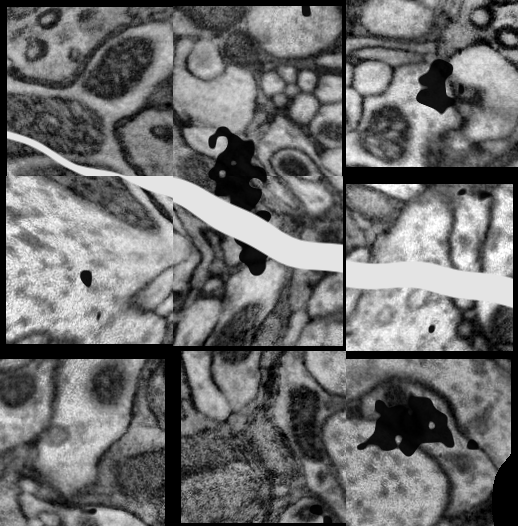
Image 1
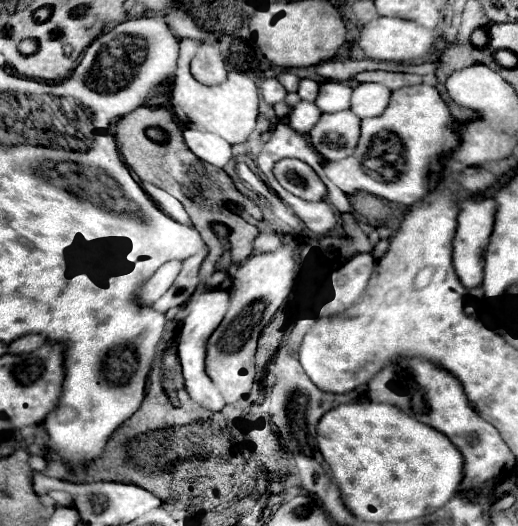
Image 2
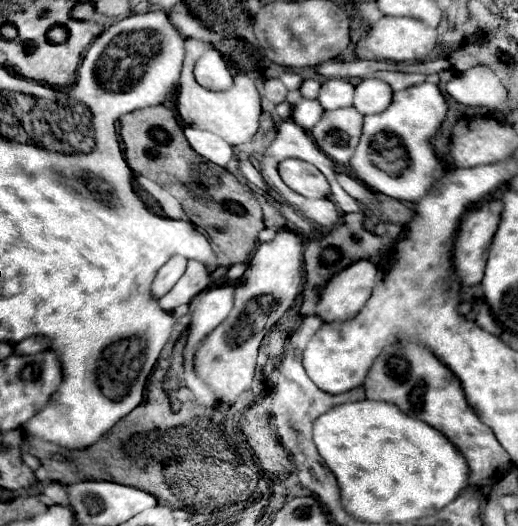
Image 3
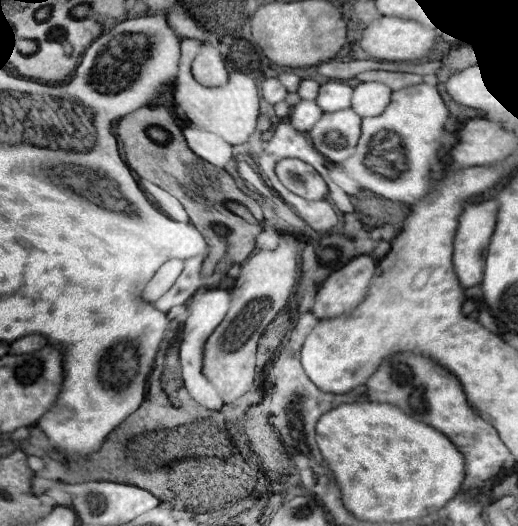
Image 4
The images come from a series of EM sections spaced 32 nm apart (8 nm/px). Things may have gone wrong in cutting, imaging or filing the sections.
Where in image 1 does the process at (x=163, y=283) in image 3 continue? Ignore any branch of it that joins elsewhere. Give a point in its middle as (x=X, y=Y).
(x=161, y=287)

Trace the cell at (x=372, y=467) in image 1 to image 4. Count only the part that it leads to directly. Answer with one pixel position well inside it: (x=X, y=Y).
(x=392, y=468)

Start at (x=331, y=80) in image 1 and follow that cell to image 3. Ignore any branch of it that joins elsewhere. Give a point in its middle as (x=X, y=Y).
(x=335, y=94)

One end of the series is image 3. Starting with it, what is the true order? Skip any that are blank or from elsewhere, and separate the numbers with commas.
3, 4, 2, 1

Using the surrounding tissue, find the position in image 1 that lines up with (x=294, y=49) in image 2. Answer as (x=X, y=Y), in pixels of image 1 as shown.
(x=293, y=40)

